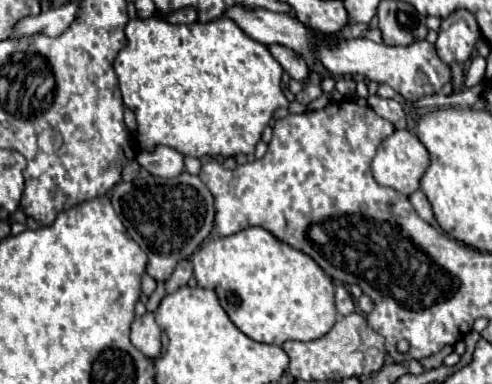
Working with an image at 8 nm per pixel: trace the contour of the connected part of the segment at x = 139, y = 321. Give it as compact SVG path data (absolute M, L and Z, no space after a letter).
M152 312L144 316L136 316L132 322L130 340L136 348L140 348L148 358L156 358L160 354L160 326L154 320Z

